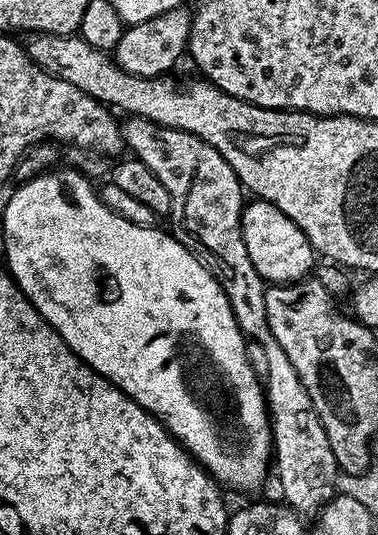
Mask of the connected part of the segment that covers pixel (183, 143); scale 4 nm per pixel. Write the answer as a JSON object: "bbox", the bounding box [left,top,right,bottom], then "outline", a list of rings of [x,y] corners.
{"bbox":[122,117,342,517],"outline":[[[128,117],[123,120],[122,130],[127,146],[132,147],[131,154],[136,157],[143,156],[145,160],[156,161],[161,155],[168,159],[168,163],[176,171],[192,171],[192,180],[188,183],[188,192],[185,193],[184,208],[180,211],[180,223],[184,227],[175,228],[174,234],[180,243],[190,253],[194,253],[196,260],[203,265],[209,273],[222,285],[222,293],[230,301],[230,309],[238,321],[240,331],[255,345],[262,347],[266,356],[267,370],[262,377],[264,394],[268,400],[268,411],[272,420],[272,443],[274,446],[274,475],[282,483],[283,502],[291,507],[301,517],[315,516],[324,510],[338,494],[336,478],[341,478],[342,472],[336,464],[334,449],[330,449],[330,437],[326,437],[326,429],[314,409],[314,401],[310,401],[310,393],[298,381],[298,373],[294,373],[294,365],[290,365],[290,357],[282,353],[282,345],[274,341],[274,333],[270,333],[270,325],[266,317],[266,281],[254,269],[254,261],[250,261],[250,253],[246,253],[246,241],[242,241],[240,218],[244,212],[246,192],[240,186],[240,178],[230,169],[226,157],[218,153],[206,141],[194,137],[194,133],[186,133],[182,129],[170,129],[158,125],[149,119]]]}

